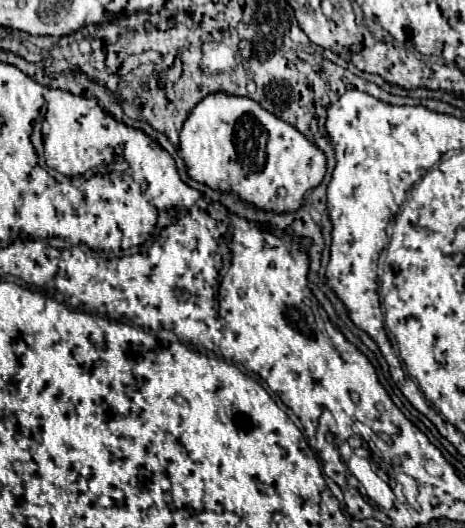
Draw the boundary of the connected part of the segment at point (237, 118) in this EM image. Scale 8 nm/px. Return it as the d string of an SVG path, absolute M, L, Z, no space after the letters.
M214 93L202 99L190 111L180 131L180 151L190 179L204 183L210 189L220 189L222 193L234 193L244 203L278 215L298 211L304 205L306 193L318 187L326 173L324 153L310 145L310 141L292 125L278 121L278 117L266 113L266 109L262 109L256 101L246 97L226 97L224 93Z

